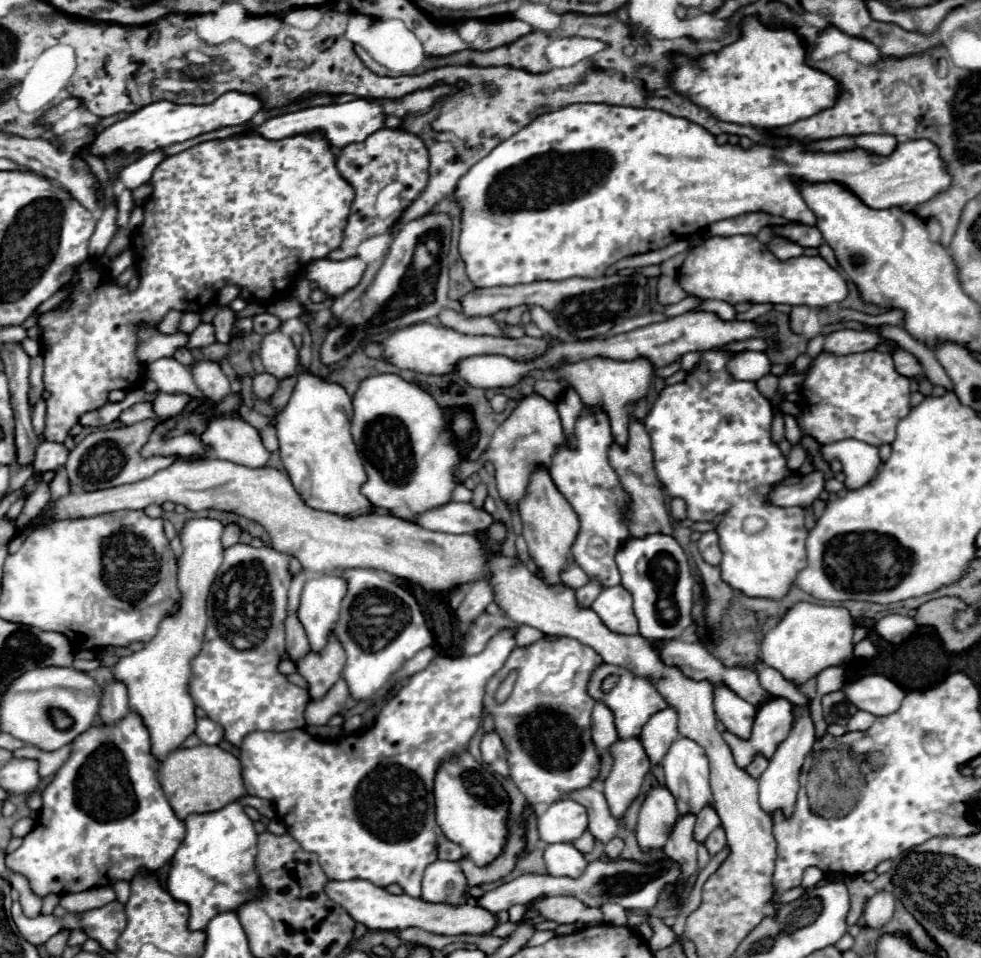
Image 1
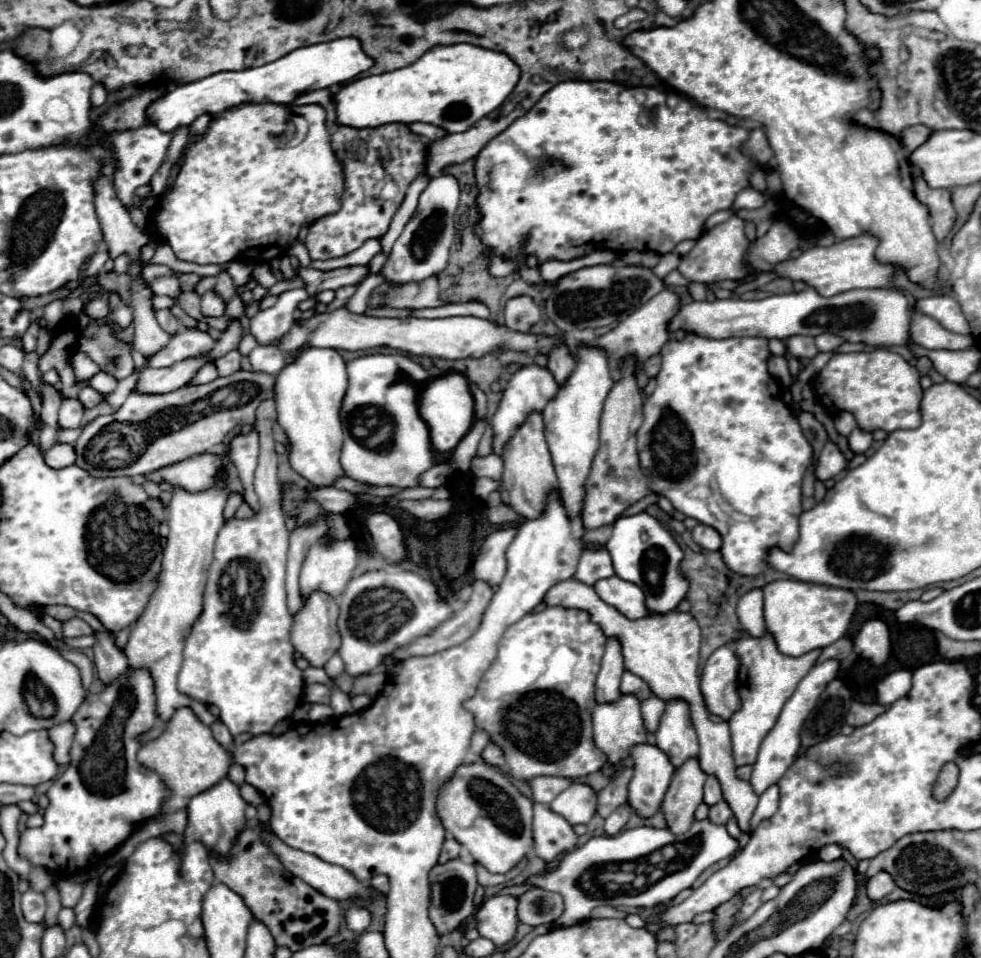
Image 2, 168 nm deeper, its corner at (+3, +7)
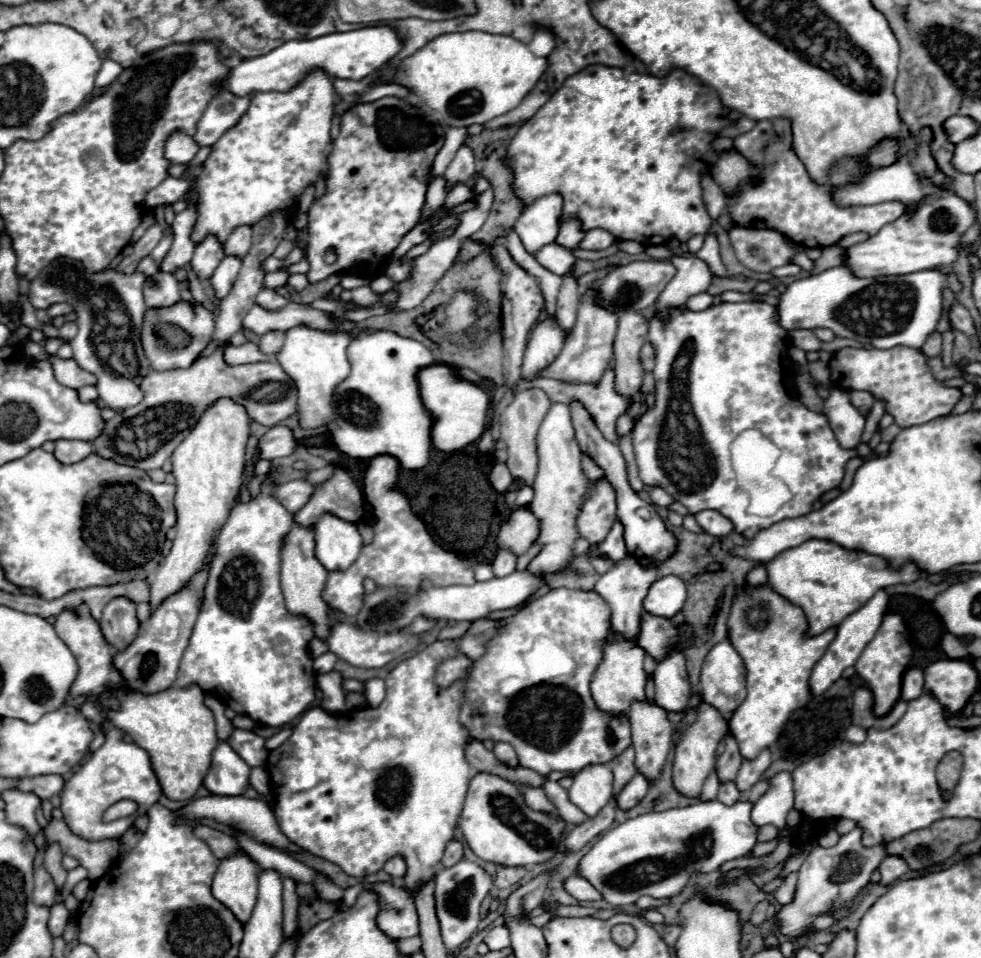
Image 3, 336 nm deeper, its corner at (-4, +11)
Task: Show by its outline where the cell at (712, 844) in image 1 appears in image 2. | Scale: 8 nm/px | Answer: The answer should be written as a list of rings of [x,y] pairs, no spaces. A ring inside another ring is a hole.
[[[723,800],[709,808],[709,820],[713,820],[713,824],[727,824],[727,820],[731,816],[733,816],[733,812],[729,810],[729,806]]]

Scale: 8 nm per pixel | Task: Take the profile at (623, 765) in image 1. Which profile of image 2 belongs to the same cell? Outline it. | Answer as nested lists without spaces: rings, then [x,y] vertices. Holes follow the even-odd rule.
[[[621,696],[617,702],[611,704],[595,704],[593,708],[593,740],[601,752],[607,756],[607,764],[623,762],[631,748],[637,744],[647,742],[647,730],[641,720],[641,704],[635,696]]]

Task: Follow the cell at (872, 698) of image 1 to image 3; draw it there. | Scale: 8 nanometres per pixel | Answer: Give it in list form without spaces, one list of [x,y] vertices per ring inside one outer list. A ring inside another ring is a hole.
[[[910,668],[906,674],[904,674],[904,680],[902,680],[902,698],[908,702],[908,700],[914,700],[922,694],[922,670],[918,668]]]

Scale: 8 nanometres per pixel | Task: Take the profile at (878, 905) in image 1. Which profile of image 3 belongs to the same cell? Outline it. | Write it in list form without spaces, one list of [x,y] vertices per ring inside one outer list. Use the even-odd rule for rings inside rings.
[[[886,856],[884,862],[880,864],[880,874],[882,874],[880,884],[888,886],[888,884],[896,882],[898,878],[902,878],[906,872],[908,872],[908,864],[904,864],[904,860],[900,860],[900,856]]]

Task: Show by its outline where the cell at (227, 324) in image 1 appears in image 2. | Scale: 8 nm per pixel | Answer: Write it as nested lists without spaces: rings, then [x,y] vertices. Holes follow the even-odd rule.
[[[221,272],[221,274],[217,274],[217,286],[215,286],[215,292],[217,292],[217,296],[221,296],[221,300],[225,300],[225,304],[233,298],[233,292],[235,292],[235,284],[233,284],[233,280],[231,280],[231,276],[229,274],[225,274],[225,272]]]

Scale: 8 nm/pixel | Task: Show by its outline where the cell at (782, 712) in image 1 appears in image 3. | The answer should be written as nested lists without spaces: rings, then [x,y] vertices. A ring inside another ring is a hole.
[[[746,584],[736,590],[728,616],[728,640],[746,664],[748,692],[746,700],[730,716],[728,728],[744,758],[752,760],[762,748],[772,746],[790,714],[810,700],[812,694],[808,678],[834,636],[836,628],[808,636],[808,620],[804,610],[776,594],[768,584]]]

